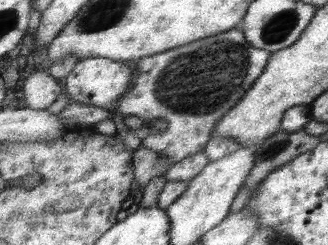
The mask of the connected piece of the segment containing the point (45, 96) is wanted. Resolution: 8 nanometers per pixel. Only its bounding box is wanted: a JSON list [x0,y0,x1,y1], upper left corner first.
[24,69,63,110]

